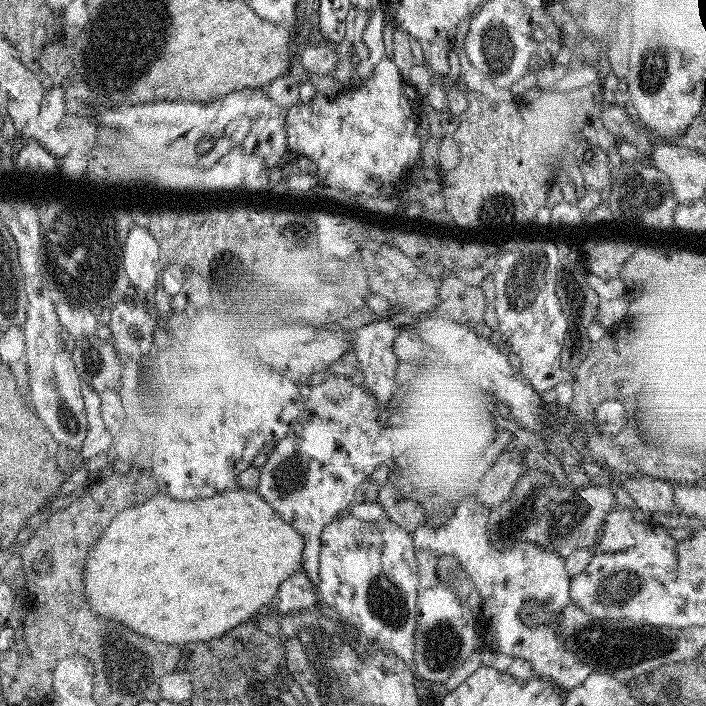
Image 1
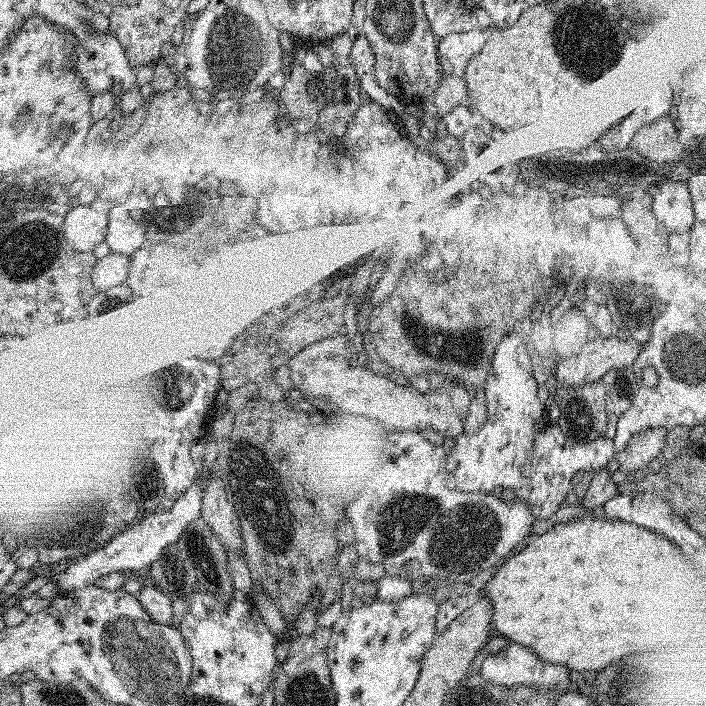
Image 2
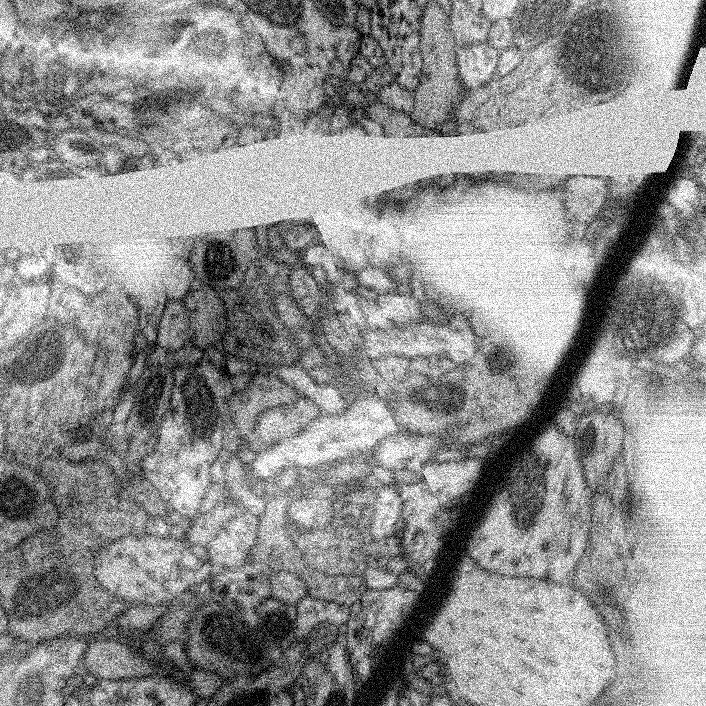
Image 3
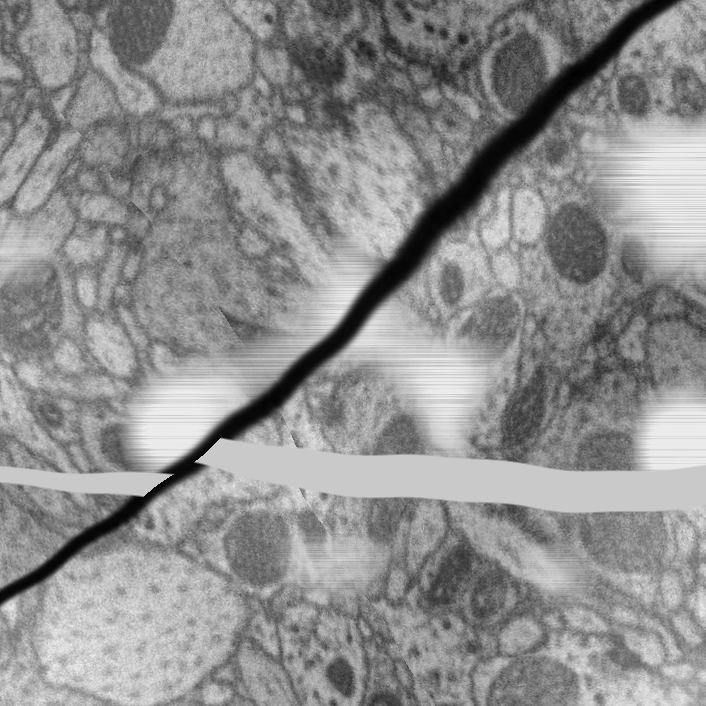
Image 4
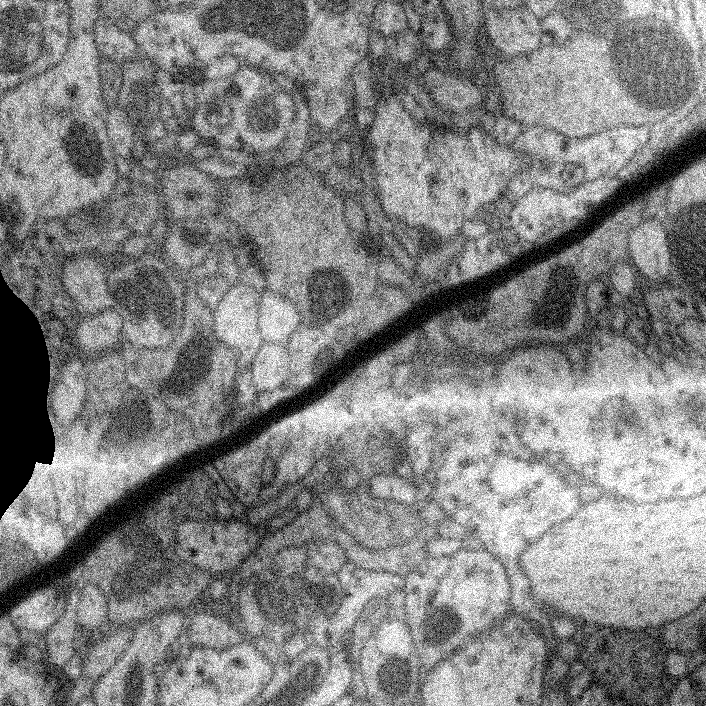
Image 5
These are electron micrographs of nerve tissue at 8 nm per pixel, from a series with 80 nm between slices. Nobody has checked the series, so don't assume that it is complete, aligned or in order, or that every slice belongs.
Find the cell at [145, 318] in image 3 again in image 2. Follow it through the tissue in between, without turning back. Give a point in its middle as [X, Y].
[85, 224]

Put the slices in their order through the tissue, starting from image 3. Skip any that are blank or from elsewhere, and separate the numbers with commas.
3, 5, 1, 4, 2

